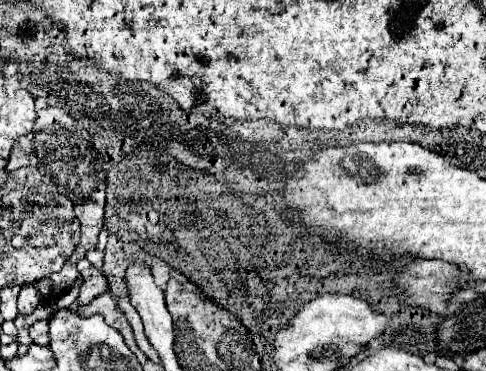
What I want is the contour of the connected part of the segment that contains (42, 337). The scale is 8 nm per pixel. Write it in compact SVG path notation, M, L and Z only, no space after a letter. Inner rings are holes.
M45 320L35 322L35 324L31 326L29 334L31 334L31 338L33 338L35 344L39 344L39 346L47 346L47 344L49 344L49 332L47 332L47 322L45 322Z

